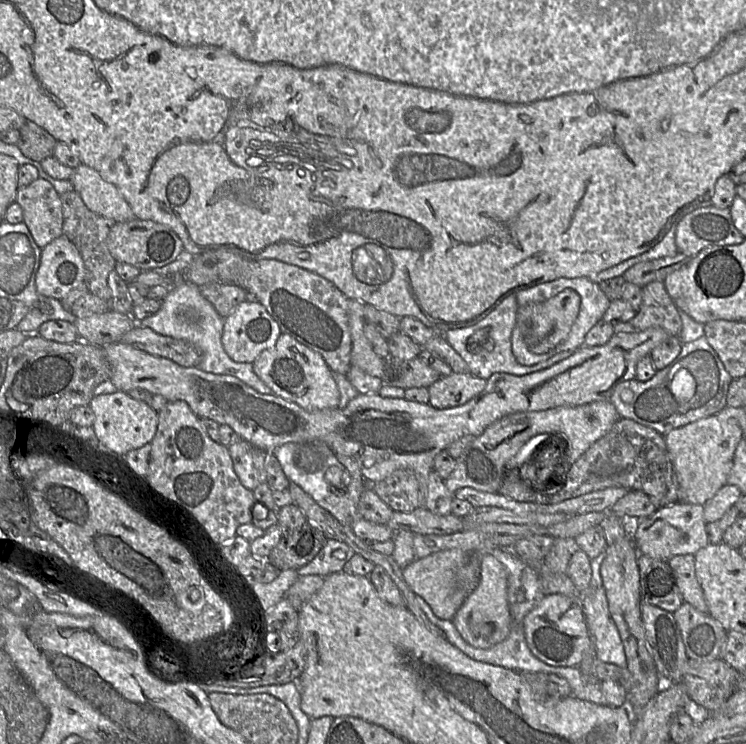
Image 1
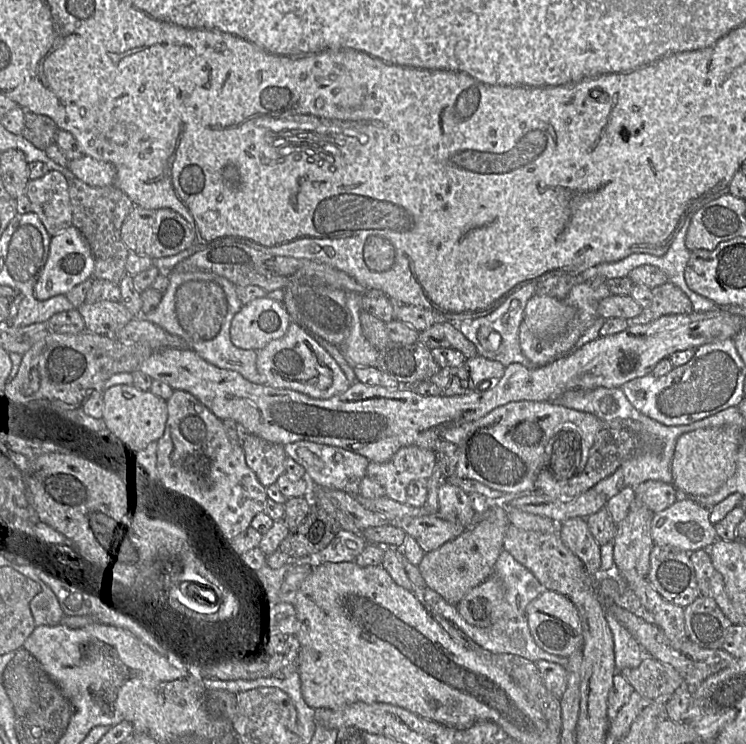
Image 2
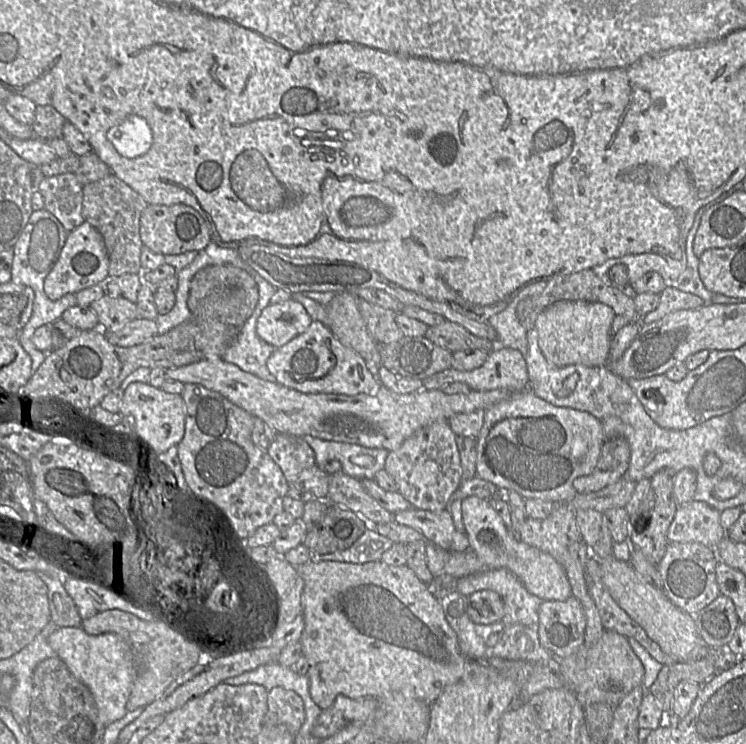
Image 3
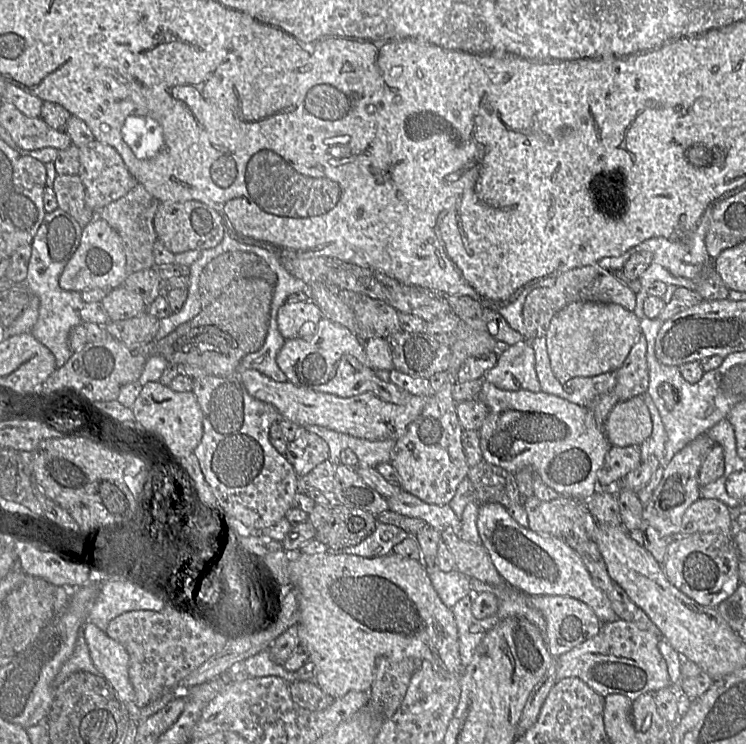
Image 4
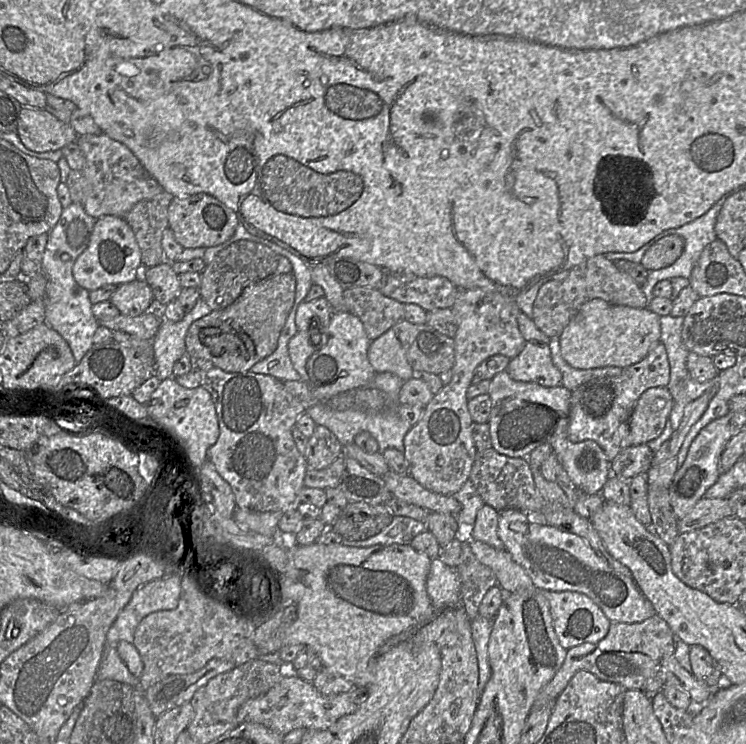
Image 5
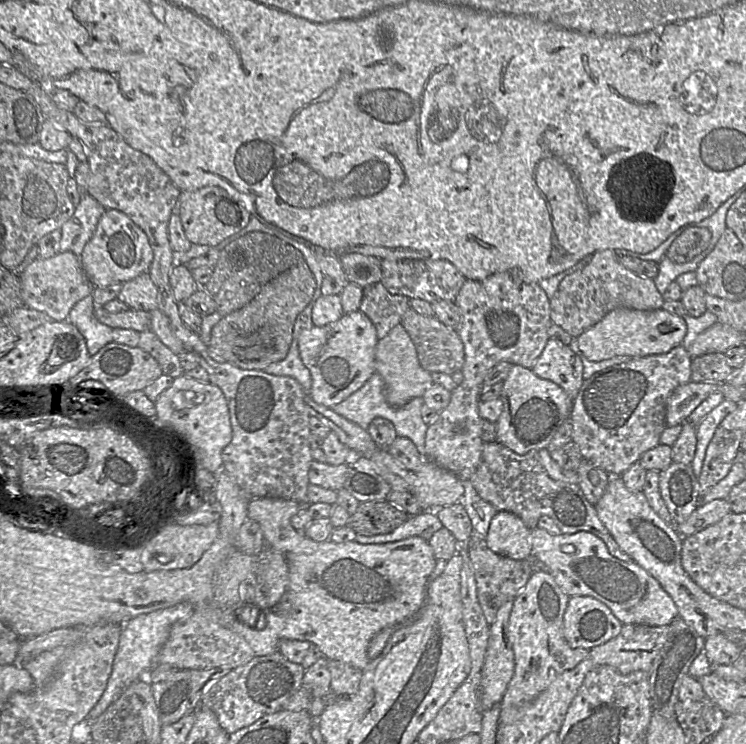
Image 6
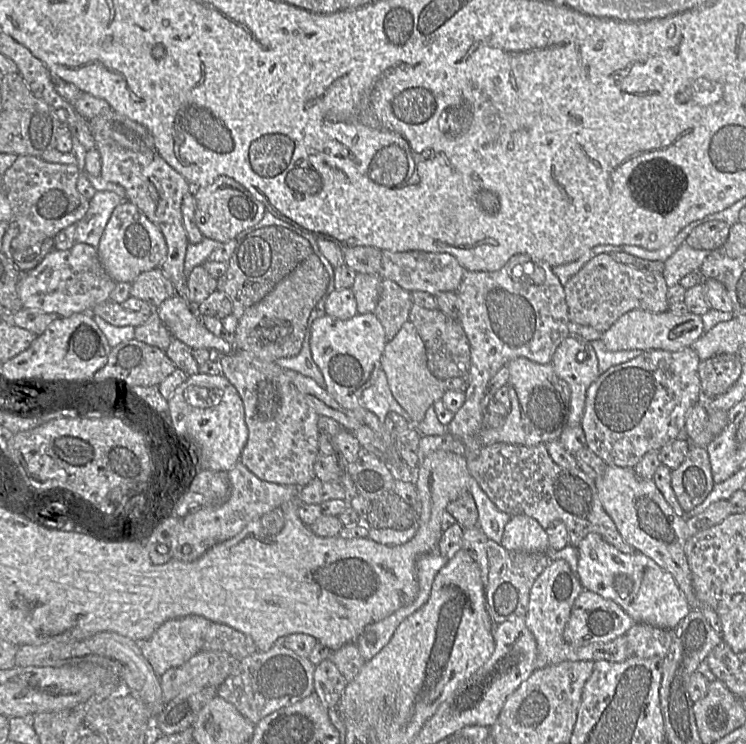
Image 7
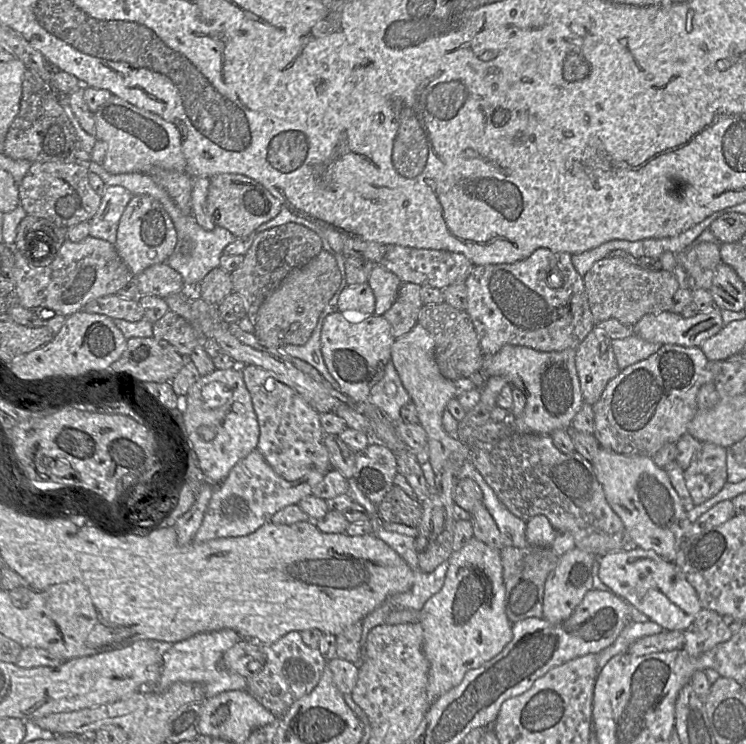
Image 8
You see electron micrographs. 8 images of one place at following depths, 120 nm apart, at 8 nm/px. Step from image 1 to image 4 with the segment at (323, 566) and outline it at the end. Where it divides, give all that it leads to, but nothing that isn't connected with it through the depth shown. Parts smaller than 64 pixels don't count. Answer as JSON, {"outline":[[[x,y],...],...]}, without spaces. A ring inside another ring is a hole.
{"outline":[[[378,522],[374,532],[361,543],[341,549],[329,549],[330,554],[350,554],[364,558],[381,557],[392,552],[394,546],[408,538],[404,530]]]}

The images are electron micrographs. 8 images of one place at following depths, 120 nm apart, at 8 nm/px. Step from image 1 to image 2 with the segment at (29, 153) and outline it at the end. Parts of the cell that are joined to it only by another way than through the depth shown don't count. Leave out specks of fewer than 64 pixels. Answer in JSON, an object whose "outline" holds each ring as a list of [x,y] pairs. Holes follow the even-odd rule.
{"outline":[[[25,110],[22,136],[37,149],[45,151],[54,144],[58,130],[50,117]]]}

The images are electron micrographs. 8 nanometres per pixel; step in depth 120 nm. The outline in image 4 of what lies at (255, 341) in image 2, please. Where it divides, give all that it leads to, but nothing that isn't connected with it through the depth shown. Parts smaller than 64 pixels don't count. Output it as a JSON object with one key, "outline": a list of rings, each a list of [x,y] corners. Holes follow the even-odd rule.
{"outline":[[[312,300],[285,302],[277,311],[277,328],[285,340],[303,338],[315,332],[323,317]]]}

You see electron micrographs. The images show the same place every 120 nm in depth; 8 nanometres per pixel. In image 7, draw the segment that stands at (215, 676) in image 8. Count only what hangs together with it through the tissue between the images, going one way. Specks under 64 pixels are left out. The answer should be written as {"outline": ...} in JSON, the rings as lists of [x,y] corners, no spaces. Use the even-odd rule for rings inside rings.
{"outline":[[[188,615],[180,618],[171,619],[159,626],[159,628],[148,640],[136,642],[140,643],[140,648],[144,657],[150,663],[157,676],[160,677],[168,669],[183,665],[190,658],[192,658],[194,655],[198,654],[202,650],[204,635],[211,623],[212,622],[208,619],[198,615]]]}

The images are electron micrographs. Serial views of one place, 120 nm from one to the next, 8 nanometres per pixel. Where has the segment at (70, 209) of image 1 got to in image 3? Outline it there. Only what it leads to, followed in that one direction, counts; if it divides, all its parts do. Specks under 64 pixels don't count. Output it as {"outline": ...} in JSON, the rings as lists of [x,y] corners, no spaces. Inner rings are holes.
{"outline":[[[113,174],[101,180],[83,185],[82,215],[84,222],[92,225],[102,236],[109,258],[109,276],[117,277],[124,274],[141,274],[141,251],[144,247],[140,238],[140,217],[148,203],[130,186]]]}

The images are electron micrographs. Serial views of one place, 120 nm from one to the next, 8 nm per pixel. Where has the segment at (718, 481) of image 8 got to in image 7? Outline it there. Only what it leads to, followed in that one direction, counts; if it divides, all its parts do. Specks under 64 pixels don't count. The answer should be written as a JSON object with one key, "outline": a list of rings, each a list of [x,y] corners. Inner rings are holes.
{"outline":[[[691,444],[690,450],[679,467],[671,471],[671,487],[685,514],[702,503],[714,486],[709,455],[705,447]]]}

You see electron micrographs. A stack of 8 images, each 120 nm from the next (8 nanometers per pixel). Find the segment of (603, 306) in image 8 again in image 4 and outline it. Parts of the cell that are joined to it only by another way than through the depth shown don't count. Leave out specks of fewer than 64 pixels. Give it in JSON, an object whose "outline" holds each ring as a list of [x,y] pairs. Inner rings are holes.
{"outline":[[[598,263],[567,270],[556,276],[553,286],[534,289],[527,295],[522,309],[526,341],[545,336],[553,316],[568,304],[578,301],[614,303],[633,311],[636,293],[620,282],[612,271],[602,268]]]}

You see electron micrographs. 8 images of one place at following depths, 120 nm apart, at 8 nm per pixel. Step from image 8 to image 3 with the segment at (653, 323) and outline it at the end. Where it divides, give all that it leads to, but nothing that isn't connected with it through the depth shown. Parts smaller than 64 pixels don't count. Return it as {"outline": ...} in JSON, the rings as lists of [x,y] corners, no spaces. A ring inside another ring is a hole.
{"outline":[[[562,300],[553,303],[537,317],[534,330],[538,334],[539,348],[549,364],[556,367],[582,364],[603,367],[609,362],[611,325],[616,317],[613,309],[603,303]]]}

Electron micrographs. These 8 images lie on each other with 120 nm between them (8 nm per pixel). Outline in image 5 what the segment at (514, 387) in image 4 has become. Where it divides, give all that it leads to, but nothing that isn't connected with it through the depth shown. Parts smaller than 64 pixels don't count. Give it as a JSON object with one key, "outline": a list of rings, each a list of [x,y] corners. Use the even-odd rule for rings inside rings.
{"outline":[[[526,342],[520,354],[510,360],[506,371],[515,381],[544,387],[557,387],[562,382],[562,373],[553,363],[549,344]]]}

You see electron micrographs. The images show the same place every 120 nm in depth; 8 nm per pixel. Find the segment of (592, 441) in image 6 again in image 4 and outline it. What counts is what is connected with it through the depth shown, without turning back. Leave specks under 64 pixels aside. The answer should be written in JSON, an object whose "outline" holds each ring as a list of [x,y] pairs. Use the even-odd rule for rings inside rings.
{"outline":[[[641,334],[622,366],[616,370],[617,380],[614,388],[598,396],[589,407],[603,430],[606,419],[615,405],[647,392],[649,372],[646,354],[647,342]]]}

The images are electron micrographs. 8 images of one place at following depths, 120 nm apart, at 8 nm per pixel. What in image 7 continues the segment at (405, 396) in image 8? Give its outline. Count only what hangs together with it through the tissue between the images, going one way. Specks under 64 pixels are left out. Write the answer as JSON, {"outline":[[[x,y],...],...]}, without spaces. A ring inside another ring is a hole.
{"outline":[[[382,369],[378,371],[376,381],[363,390],[360,400],[361,404],[373,412],[381,422],[389,412],[395,412],[409,420],[409,415],[393,397],[386,374]]]}

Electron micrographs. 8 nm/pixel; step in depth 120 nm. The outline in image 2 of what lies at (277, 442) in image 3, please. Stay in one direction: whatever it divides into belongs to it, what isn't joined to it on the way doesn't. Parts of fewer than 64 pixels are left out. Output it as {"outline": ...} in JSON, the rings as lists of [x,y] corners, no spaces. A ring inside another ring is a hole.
{"outline":[[[248,434],[242,442],[242,448],[246,464],[255,473],[259,482],[264,487],[276,484],[285,472],[287,455],[284,446]]]}

